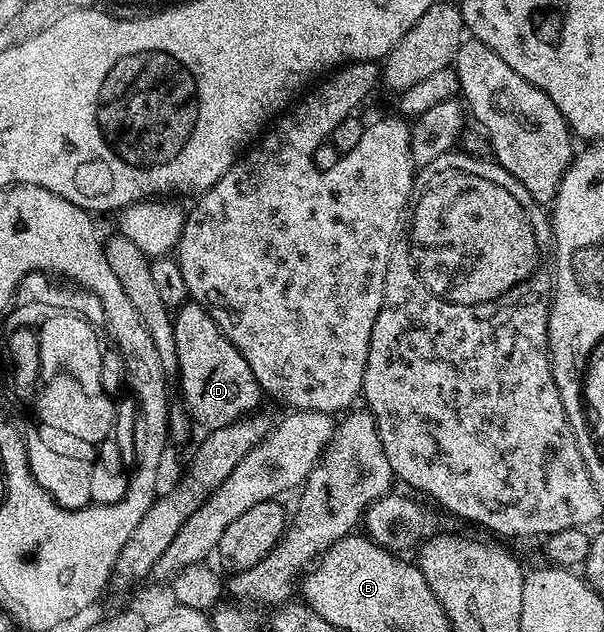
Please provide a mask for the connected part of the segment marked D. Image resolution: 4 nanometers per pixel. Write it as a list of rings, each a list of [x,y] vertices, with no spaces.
[[[186,302],[174,313],[173,342],[177,346],[177,375],[183,391],[186,411],[203,430],[229,426],[250,416],[261,399],[259,383],[249,370],[249,362],[241,358],[241,350],[221,334],[221,326],[200,304]]]

